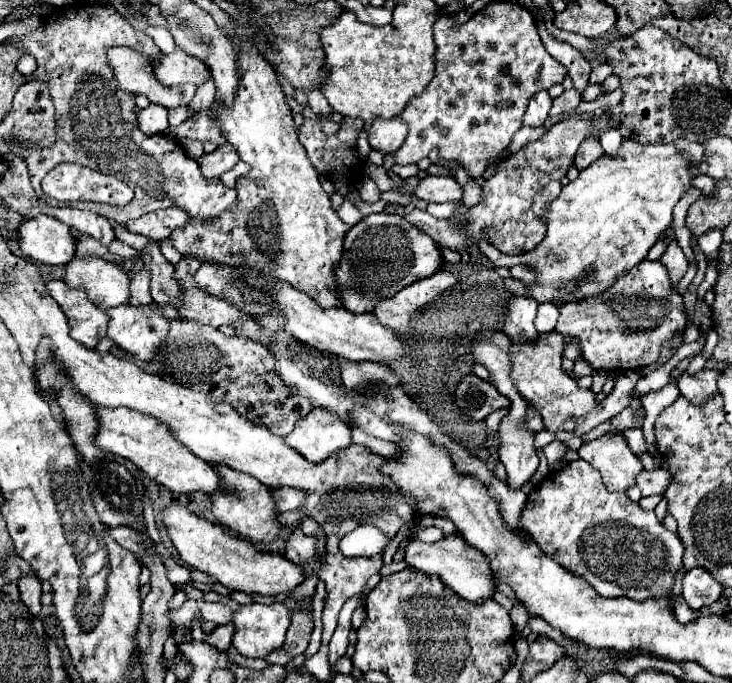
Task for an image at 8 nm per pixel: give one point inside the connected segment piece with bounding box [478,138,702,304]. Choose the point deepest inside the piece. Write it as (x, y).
(602, 224)

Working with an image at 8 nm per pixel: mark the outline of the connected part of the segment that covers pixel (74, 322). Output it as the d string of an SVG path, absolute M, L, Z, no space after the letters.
M52 280L46 286L68 318L70 336L80 344L94 348L106 336L106 312L94 306L82 288L70 288L62 280Z

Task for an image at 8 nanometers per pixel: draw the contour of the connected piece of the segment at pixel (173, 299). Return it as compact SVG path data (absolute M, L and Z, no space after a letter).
M150 242L140 252L140 258L152 278L150 292L154 302L160 306L180 308L180 288L178 288L178 282L174 280L174 266L162 256L158 244Z

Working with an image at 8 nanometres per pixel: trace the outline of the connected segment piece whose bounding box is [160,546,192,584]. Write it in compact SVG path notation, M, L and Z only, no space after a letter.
M164 546L160 548L160 552L162 552L162 558L164 558L164 562L166 562L166 572L168 572L170 582L174 582L174 584L190 584L190 582L192 582L192 578L190 578L190 568L176 564L174 558L166 552Z

